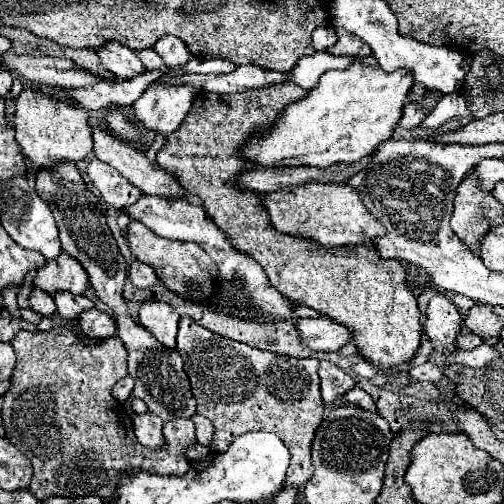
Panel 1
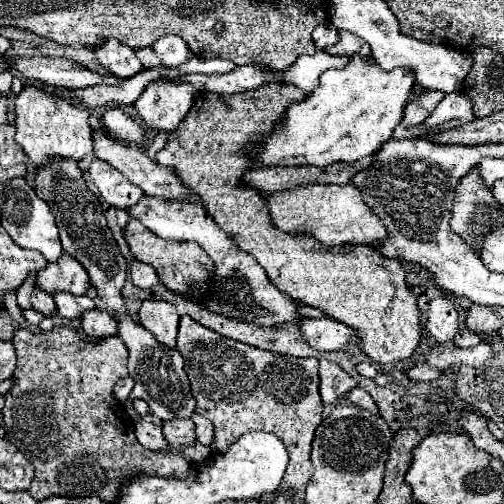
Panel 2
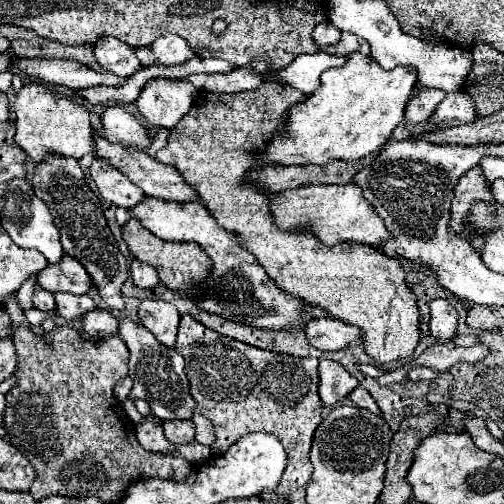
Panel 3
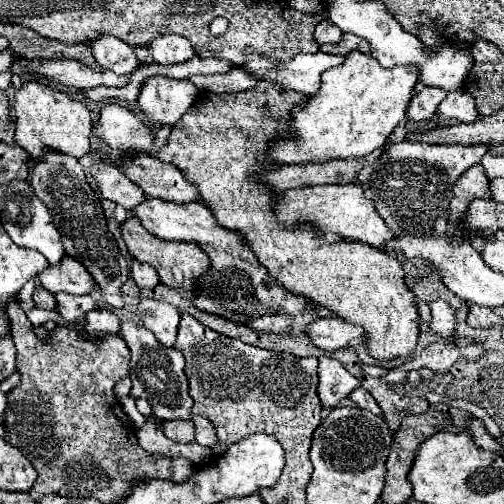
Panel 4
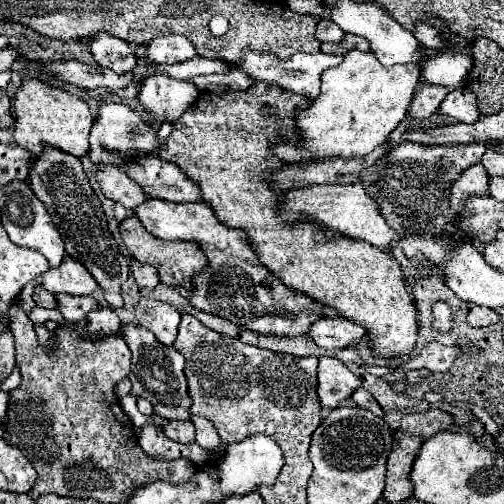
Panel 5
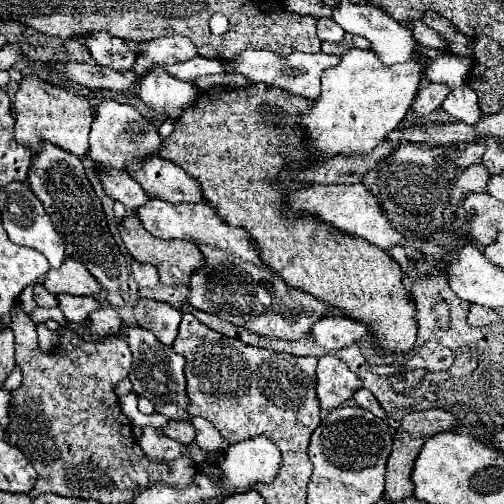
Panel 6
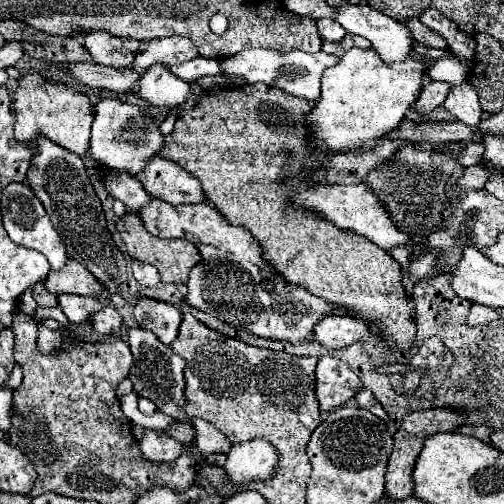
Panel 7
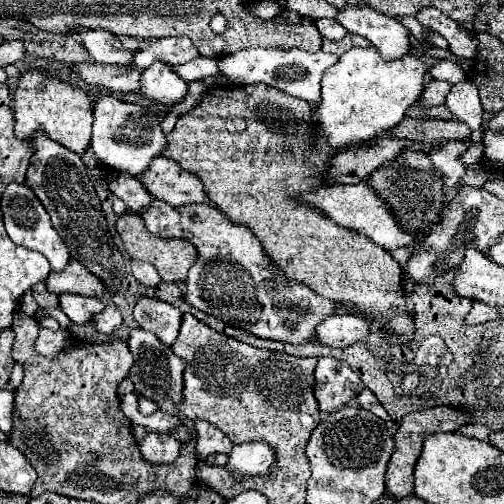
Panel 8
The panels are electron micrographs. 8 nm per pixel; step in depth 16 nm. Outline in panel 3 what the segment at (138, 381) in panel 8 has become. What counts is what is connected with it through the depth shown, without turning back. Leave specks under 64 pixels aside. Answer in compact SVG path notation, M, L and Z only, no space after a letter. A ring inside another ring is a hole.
M132 320L120 322L118 336L126 342L126 346L130 350L128 366L130 366L130 378L134 382L130 398L144 398L150 404L152 414L158 416L160 420L192 418L194 400L190 396L188 378L184 374L184 356L176 348L168 348L168 346L160 344L150 330L134 324Z

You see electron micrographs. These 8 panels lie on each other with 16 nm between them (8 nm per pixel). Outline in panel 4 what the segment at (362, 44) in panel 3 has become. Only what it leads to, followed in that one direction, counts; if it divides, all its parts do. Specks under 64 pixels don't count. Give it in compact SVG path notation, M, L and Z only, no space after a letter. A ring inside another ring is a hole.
M343 33L342 42L340 44L324 44L320 48L322 52L326 54L346 54L350 50L360 50L360 52L368 52L368 42L364 38L358 38L358 36L351 33Z

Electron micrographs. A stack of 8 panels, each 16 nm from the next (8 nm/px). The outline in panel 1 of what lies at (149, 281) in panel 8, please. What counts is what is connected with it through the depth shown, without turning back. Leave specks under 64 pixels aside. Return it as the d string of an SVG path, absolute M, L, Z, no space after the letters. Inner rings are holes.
M134 260L130 264L130 280L134 286L138 288L150 288L152 284L158 284L158 276L156 272L148 266L148 264L142 264L138 260Z

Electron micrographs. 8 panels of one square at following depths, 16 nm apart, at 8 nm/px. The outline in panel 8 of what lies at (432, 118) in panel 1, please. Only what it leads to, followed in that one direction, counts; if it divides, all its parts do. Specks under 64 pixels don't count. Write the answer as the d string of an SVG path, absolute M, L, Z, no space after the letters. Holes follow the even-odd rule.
M464 78L464 82L452 86L446 96L446 106L460 122L464 122L472 130L472 142L482 142L480 126L484 122L484 110L478 96L478 88L470 78Z

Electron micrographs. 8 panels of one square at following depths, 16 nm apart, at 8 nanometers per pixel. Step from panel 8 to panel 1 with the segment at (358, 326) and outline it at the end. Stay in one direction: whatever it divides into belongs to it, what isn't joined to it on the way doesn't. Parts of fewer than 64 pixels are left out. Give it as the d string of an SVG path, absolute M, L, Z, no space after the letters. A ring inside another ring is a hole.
M326 316L300 318L296 328L300 330L302 342L318 352L334 352L354 340L350 328L346 328L344 324L338 324L334 320L328 320Z

